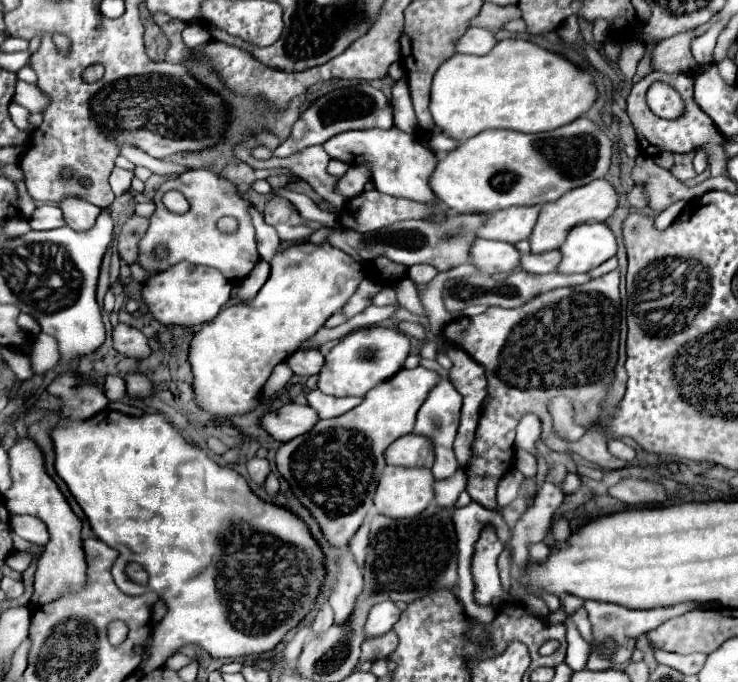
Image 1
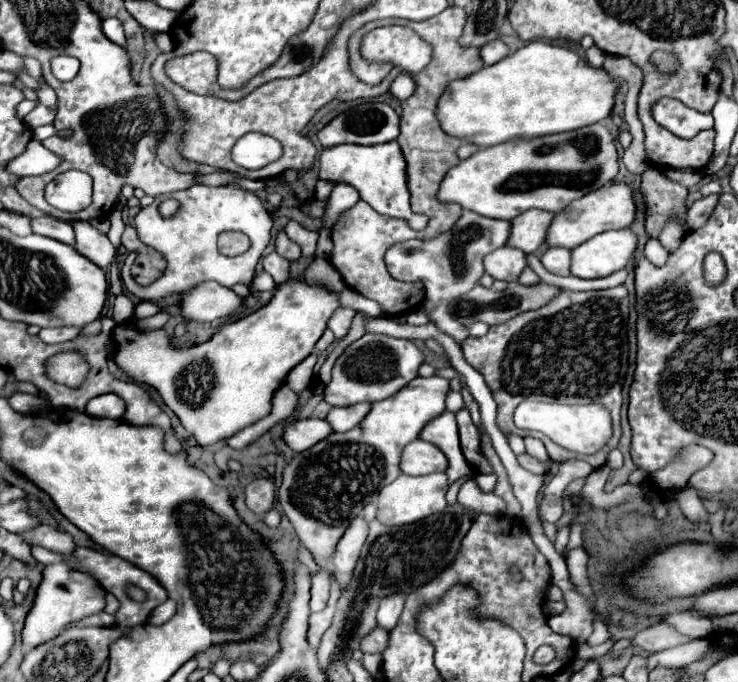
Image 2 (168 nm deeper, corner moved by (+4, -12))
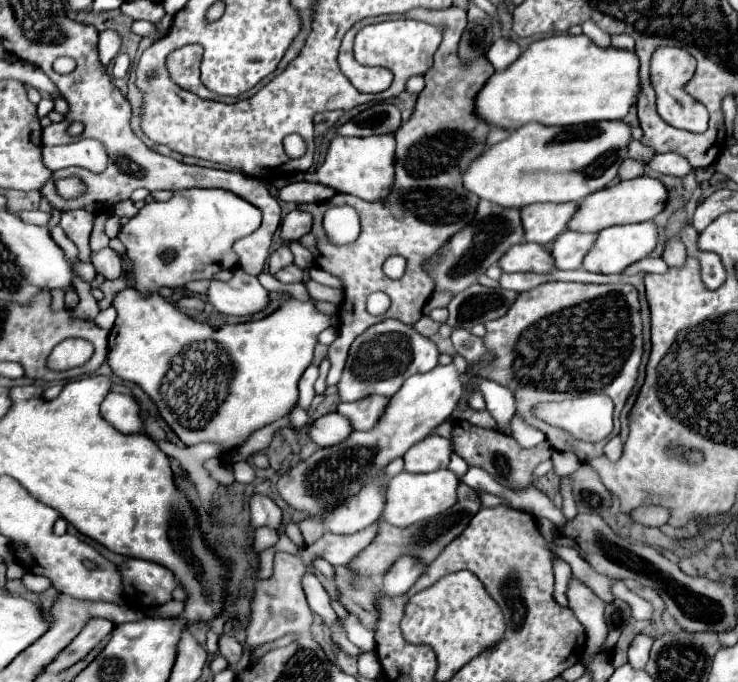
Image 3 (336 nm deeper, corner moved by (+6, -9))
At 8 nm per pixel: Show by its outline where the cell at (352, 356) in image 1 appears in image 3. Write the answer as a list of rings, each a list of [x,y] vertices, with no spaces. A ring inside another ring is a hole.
[[[385,319],[363,331],[353,341],[343,375],[337,383],[337,393],[341,401],[357,401],[375,393],[393,397],[407,377],[431,371],[437,365],[437,357],[439,351],[431,339],[417,333],[411,325],[405,325],[397,319]]]

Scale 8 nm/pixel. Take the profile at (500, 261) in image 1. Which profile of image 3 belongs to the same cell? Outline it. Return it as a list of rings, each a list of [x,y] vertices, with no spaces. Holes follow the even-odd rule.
[[[519,243],[519,245],[513,245],[501,257],[499,267],[505,273],[515,273],[515,271],[549,273],[553,269],[553,259],[551,259],[551,253],[537,243]]]

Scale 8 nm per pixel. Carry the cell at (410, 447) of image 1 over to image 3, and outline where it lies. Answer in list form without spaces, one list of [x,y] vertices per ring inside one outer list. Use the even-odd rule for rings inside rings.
[[[429,435],[405,453],[405,471],[409,473],[431,473],[449,465],[453,447],[439,435]]]

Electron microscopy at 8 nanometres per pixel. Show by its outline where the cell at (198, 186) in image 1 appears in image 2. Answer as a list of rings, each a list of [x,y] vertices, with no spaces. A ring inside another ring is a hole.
[[[197,184],[193,188],[173,192],[171,196],[157,196],[151,206],[141,208],[139,214],[135,216],[135,230],[137,230],[139,240],[145,246],[163,254],[163,258],[167,260],[167,268],[165,268],[163,276],[159,280],[155,280],[153,284],[139,286],[137,282],[133,282],[133,276],[129,272],[133,260],[137,258],[137,252],[131,252],[121,270],[123,284],[139,300],[159,300],[159,298],[165,298],[171,294],[183,294],[207,280],[215,280],[227,288],[231,288],[237,282],[251,284],[251,280],[255,276],[255,266],[257,266],[265,246],[269,244],[271,226],[273,226],[271,216],[263,208],[261,200],[253,192],[247,192],[237,186]],[[165,198],[175,198],[179,202],[179,210],[169,218],[163,218],[159,212],[159,204]],[[231,230],[243,232],[251,238],[251,248],[245,254],[239,254],[233,258],[223,256],[217,250],[217,236],[221,232],[231,232]]]

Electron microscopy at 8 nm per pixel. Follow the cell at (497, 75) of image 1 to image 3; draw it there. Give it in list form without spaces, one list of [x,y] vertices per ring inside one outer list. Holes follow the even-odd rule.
[[[553,35],[533,41],[513,65],[495,71],[475,97],[477,119],[515,131],[525,123],[577,125],[623,119],[637,99],[639,61],[631,51],[601,49],[585,35]]]

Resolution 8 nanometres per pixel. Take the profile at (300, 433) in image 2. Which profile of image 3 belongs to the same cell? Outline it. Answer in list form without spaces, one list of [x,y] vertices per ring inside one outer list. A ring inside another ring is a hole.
[[[339,413],[323,415],[323,417],[319,417],[317,421],[313,421],[313,423],[307,427],[309,439],[311,439],[315,445],[319,445],[319,447],[337,445],[339,441],[347,439],[351,431],[353,431],[353,429],[351,429],[351,423],[345,421],[345,417],[339,415]]]

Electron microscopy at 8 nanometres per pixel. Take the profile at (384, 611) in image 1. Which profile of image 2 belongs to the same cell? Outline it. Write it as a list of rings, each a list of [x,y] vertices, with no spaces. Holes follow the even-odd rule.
[[[395,592],[391,596],[383,596],[379,600],[379,612],[377,612],[377,622],[381,628],[393,628],[401,616],[403,604],[405,604],[405,592]]]

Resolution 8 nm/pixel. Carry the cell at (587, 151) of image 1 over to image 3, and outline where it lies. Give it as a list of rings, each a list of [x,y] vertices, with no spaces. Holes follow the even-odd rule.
[[[599,121],[599,123],[583,123],[569,127],[547,127],[529,123],[511,131],[511,135],[485,149],[481,157],[475,157],[469,163],[469,169],[461,175],[465,189],[475,193],[479,199],[501,207],[523,209],[531,203],[567,203],[567,201],[583,201],[587,195],[605,189],[617,175],[621,161],[627,157],[627,143],[631,141],[629,125],[623,121]]]

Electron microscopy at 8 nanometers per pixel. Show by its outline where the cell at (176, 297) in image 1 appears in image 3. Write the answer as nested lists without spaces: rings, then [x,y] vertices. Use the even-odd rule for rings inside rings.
[[[235,269],[231,281],[211,281],[205,301],[223,315],[253,315],[267,307],[267,289],[257,277],[247,275],[243,269]]]

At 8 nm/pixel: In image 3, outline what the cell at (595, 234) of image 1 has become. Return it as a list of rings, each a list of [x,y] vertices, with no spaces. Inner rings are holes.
[[[651,221],[635,223],[635,225],[621,225],[621,227],[607,227],[599,231],[597,241],[593,243],[593,249],[589,249],[589,253],[585,255],[583,269],[591,273],[605,273],[605,275],[623,273],[625,267],[649,255],[655,249],[655,243],[657,243],[657,227]]]

